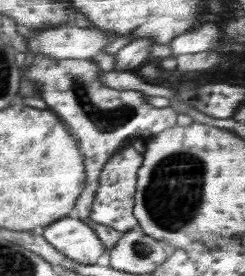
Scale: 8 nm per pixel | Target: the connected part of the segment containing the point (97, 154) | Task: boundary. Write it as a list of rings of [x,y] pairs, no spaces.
[[[35,55],[34,63],[24,67],[23,78],[26,81],[30,81],[37,86],[40,92],[40,96],[44,98],[44,102],[54,110],[57,116],[60,116],[62,122],[70,124],[67,130],[72,133],[76,140],[78,140],[78,148],[84,157],[84,166],[86,173],[86,182],[83,191],[79,194],[76,201],[74,210],[74,216],[84,221],[90,228],[95,230],[95,234],[101,240],[105,252],[109,250],[118,242],[121,237],[121,233],[118,231],[110,230],[106,225],[92,222],[89,219],[89,214],[93,205],[95,192],[99,187],[99,176],[101,175],[102,167],[105,162],[110,160],[110,157],[116,153],[116,150],[120,148],[122,140],[126,140],[128,136],[140,132],[140,130],[146,130],[150,128],[152,134],[158,134],[159,132],[172,129],[177,126],[176,112],[174,110],[166,109],[154,109],[147,103],[147,95],[143,92],[136,92],[135,90],[114,90],[108,88],[103,82],[101,82],[101,74],[104,71],[98,69],[96,63],[93,63],[90,59],[48,59],[46,55]]]

